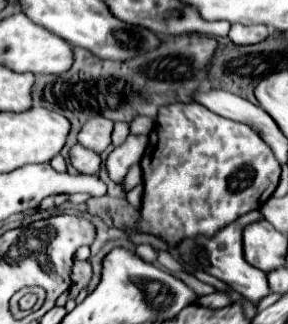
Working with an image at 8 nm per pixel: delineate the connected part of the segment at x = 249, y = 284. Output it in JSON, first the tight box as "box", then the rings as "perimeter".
{"box":[171,211,269,305],"perimeter":[[[253,211],[253,213],[247,213],[239,219],[235,219],[233,223],[225,225],[223,229],[219,229],[213,237],[205,237],[205,235],[197,235],[197,237],[191,237],[191,239],[181,239],[177,245],[171,247],[171,255],[183,265],[187,267],[189,271],[205,271],[217,279],[221,279],[223,283],[227,283],[233,291],[241,293],[243,297],[251,299],[255,305],[261,297],[269,295],[269,287],[267,287],[267,277],[263,271],[259,271],[257,267],[249,265],[243,257],[243,243],[241,243],[241,233],[243,233],[243,227],[249,225],[251,221],[257,221],[257,219],[263,219],[259,211]]]}

